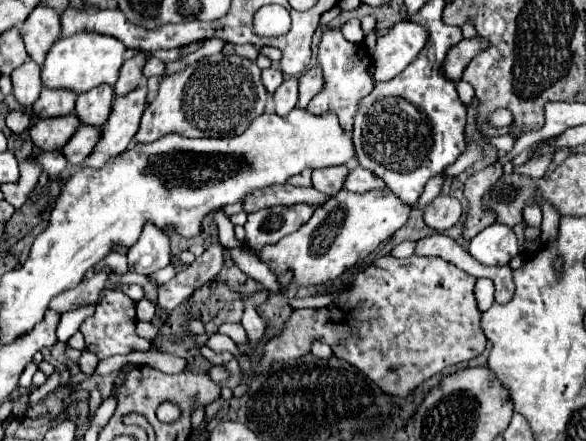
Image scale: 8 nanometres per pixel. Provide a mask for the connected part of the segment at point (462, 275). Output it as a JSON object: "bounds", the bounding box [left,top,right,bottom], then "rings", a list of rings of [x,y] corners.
{"bounds":[255,256,487,398],"rings":[[[409,256],[409,258],[379,258],[369,268],[357,274],[349,288],[339,290],[339,300],[327,308],[305,308],[295,310],[287,322],[287,328],[279,338],[273,338],[265,346],[261,366],[255,372],[265,372],[271,362],[287,362],[303,356],[311,350],[313,338],[327,342],[337,358],[343,358],[367,378],[371,378],[387,396],[407,398],[431,376],[439,374],[443,368],[467,362],[485,350],[487,338],[481,332],[477,302],[473,296],[473,286],[477,278],[457,266],[435,258],[435,256]]]}

